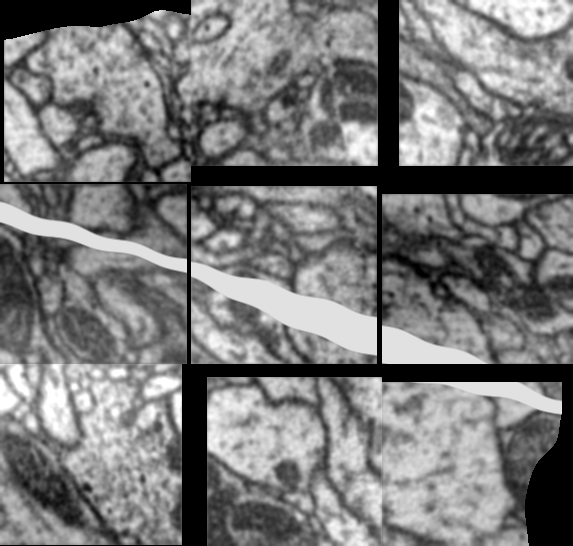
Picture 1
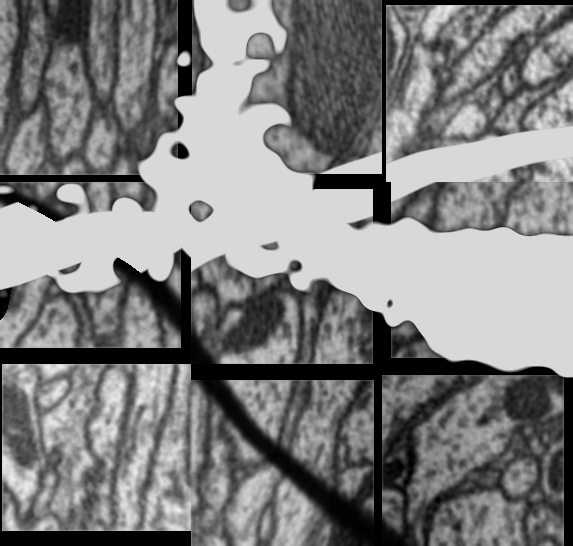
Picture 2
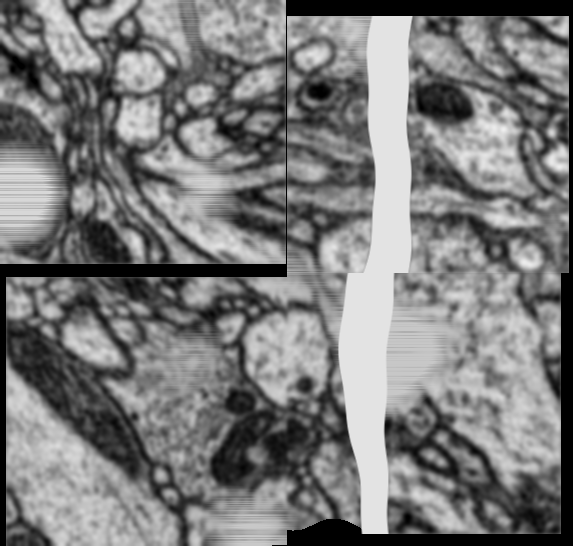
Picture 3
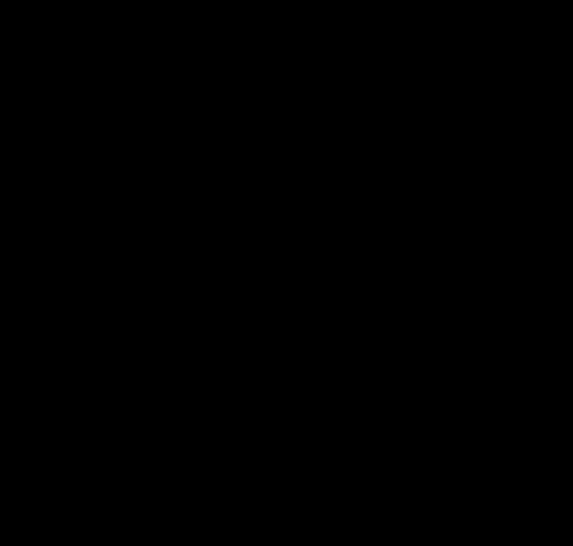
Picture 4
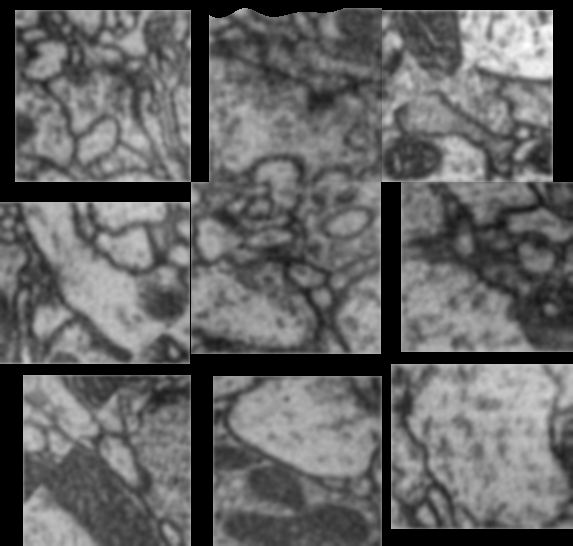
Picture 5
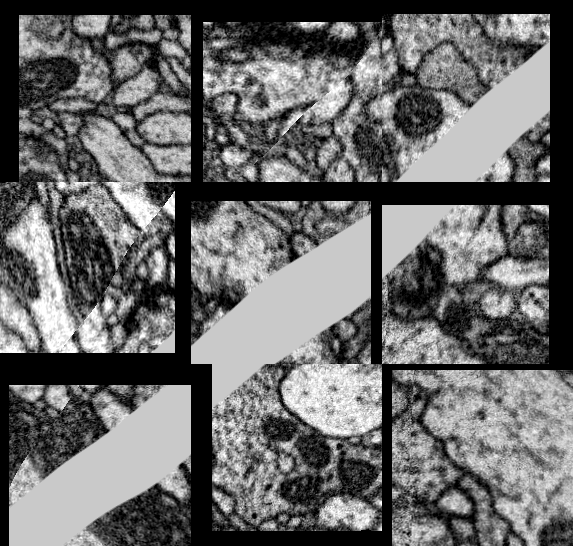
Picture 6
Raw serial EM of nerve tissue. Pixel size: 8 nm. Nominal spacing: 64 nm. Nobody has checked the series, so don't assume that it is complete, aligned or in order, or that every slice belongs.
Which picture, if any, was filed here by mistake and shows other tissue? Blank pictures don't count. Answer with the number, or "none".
2

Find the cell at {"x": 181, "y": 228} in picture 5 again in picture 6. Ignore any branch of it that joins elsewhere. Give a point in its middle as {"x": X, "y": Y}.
{"x": 236, "y": 155}

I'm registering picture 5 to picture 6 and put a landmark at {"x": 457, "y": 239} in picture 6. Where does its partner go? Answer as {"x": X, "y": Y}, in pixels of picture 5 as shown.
{"x": 486, "y": 190}

